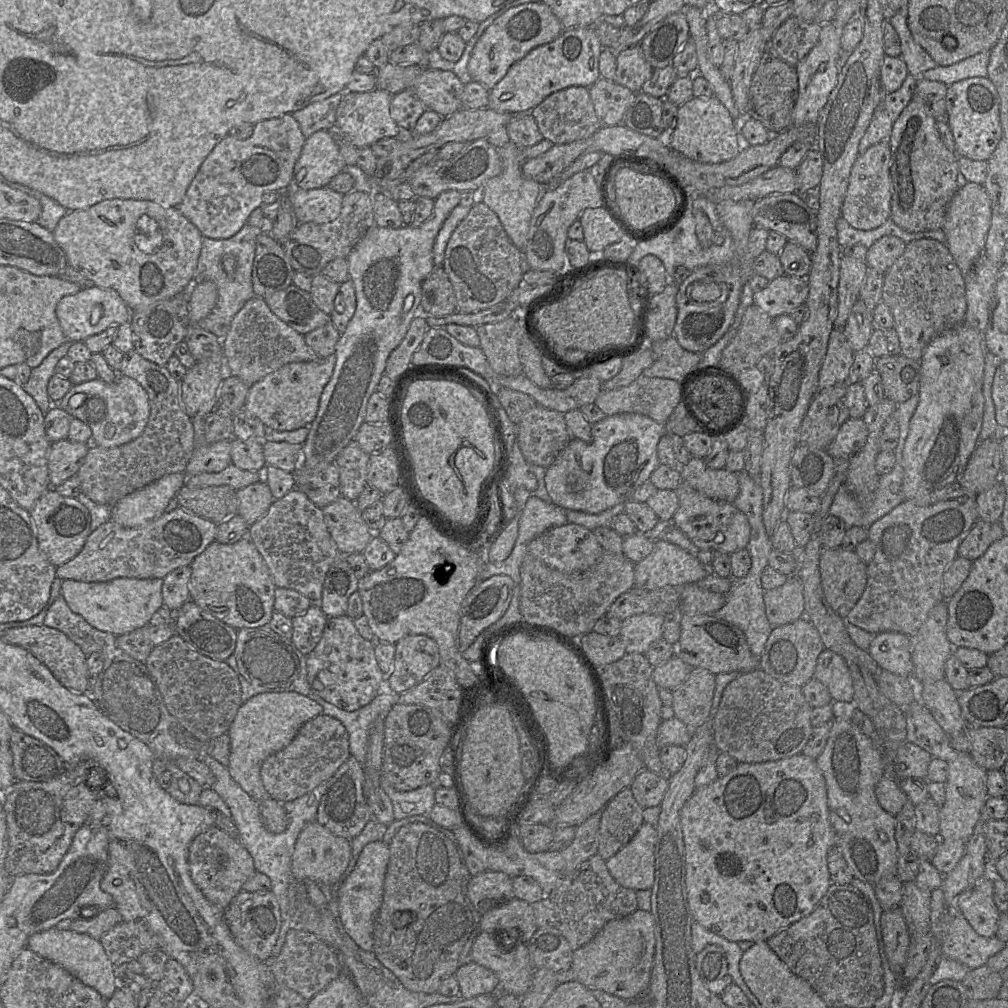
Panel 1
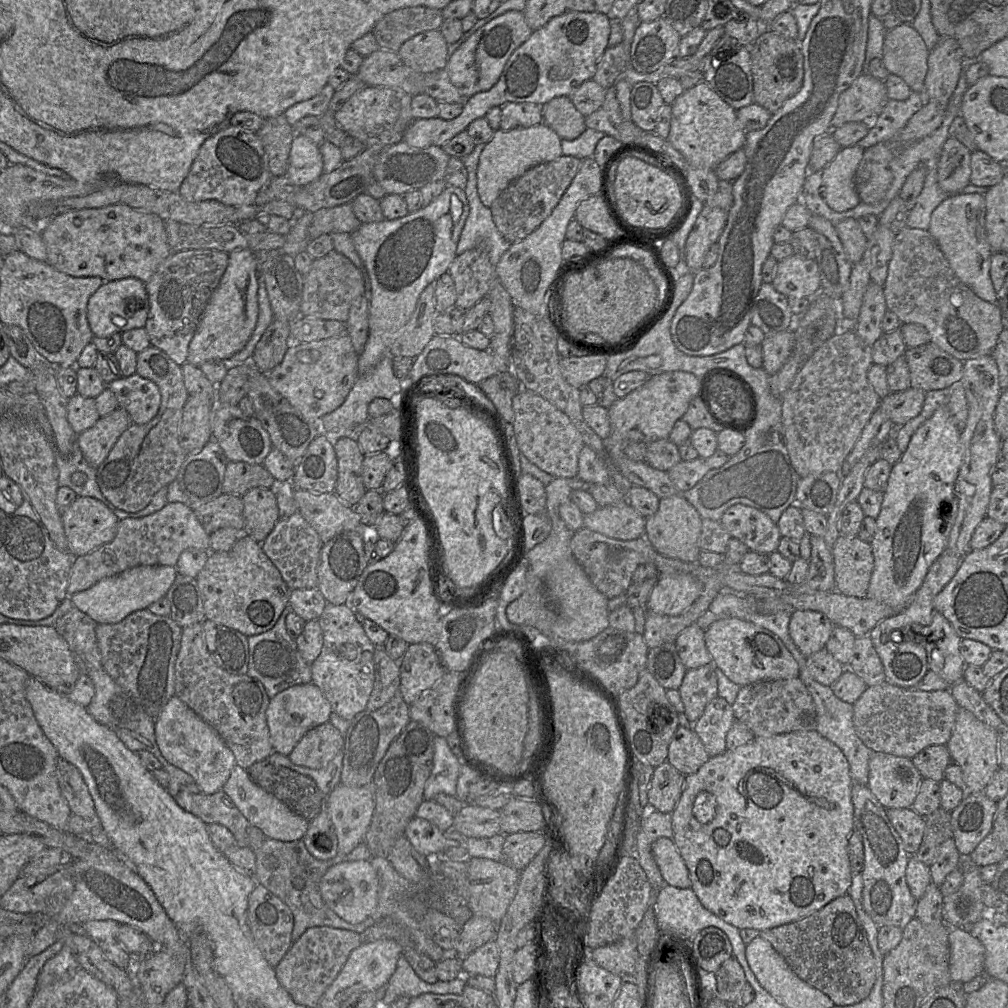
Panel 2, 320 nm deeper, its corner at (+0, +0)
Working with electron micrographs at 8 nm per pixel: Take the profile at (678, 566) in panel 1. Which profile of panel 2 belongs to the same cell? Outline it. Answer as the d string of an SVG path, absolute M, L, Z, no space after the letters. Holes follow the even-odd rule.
M680 493L661 498L658 510L646 518L645 537L654 549L663 556L684 562L697 562L700 547L702 517Z

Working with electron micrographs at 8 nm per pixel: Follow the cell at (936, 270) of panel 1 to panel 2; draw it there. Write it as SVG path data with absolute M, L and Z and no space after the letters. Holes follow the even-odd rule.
M905 227L897 233L884 295L887 309L895 313L902 324L922 325L929 333L930 343L963 362L992 355L1004 329L997 303L979 298L956 277L928 230Z

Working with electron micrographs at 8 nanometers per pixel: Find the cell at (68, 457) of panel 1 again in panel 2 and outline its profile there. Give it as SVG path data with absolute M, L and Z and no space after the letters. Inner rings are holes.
M117 407L108 415L100 417L92 427L77 434L76 443L85 461L97 469L131 424L128 412Z

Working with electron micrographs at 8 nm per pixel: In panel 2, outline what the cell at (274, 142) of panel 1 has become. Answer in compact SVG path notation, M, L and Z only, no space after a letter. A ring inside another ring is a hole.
M229 125L204 141L177 193L190 202L216 200L228 206L250 205L271 177L258 134Z

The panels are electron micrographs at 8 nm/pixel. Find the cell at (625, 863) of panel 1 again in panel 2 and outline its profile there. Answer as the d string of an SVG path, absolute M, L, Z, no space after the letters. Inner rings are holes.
M660 837L651 846L654 860L668 885L691 888L687 866L673 839Z

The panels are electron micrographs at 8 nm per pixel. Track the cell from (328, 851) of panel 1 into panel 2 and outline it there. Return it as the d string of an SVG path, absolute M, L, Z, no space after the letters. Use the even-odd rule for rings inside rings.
M373 781L361 787L350 787L339 783L326 797L326 805L338 838L337 855L348 855L358 844L364 842L370 826L375 809Z

